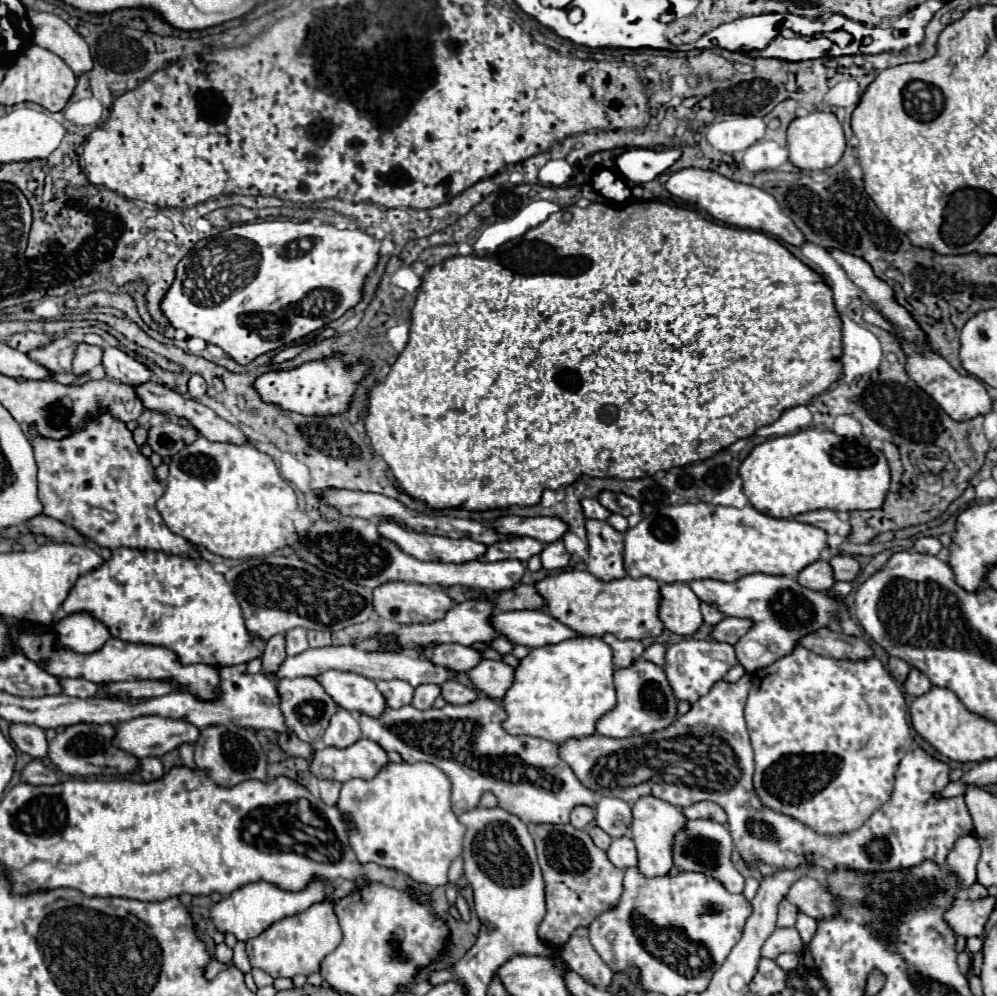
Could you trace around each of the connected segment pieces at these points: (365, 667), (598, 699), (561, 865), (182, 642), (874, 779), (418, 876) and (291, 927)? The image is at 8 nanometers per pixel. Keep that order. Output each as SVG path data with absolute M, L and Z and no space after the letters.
M339 645L339 647L319 647L319 649L307 649L301 655L295 657L287 657L281 665L279 671L267 675L269 679L283 679L283 677L317 677L323 671L329 669L337 669L337 671L351 671L351 673L359 673L363 677L369 677L373 681L379 679L403 679L409 681L413 687L421 685L421 683L435 683L435 685L443 685L445 681L449 681L453 677L453 671L447 671L445 667L437 667L429 661L421 661L415 655L407 655L403 651L369 651L369 649L361 649L355 645Z
M573 637L561 643L533 647L527 657L519 659L515 677L501 699L507 719L505 731L511 735L533 735L553 743L569 737L585 737L595 733L595 721L613 709L613 655L601 637Z
M529 825L535 839L539 865L545 879L547 913L539 925L541 941L561 947L577 927L589 927L591 921L617 905L623 893L623 871L613 867L607 855L595 847L589 833L573 825Z
M119 547L113 551L109 561L77 579L75 587L69 591L63 603L63 611L67 615L81 611L93 615L109 627L113 637L121 641L161 645L165 649L171 649L181 665L205 663L211 667L227 667L235 663L249 663L251 659L261 657L265 649L265 641L253 639L253 635L249 635L241 607L225 577L221 573L215 573L211 563L201 555L181 557L165 555L161 551Z
M795 647L789 655L783 655L773 665L755 673L751 683L753 685L751 685L751 691L747 697L747 705L745 705L745 719L747 719L747 727L749 727L751 747L755 753L753 787L755 787L757 797L761 799L761 803L773 811L779 811L783 815L789 815L789 817L801 821L803 825L811 827L819 835L843 835L843 833L851 833L851 831L859 829L881 805L885 805L889 801L891 791L893 791L893 777L895 777L897 765L903 759L903 755L911 749L911 741L913 741L911 729L907 723L905 697L903 697L901 689L897 687L895 679L885 671L883 663L877 657L857 659L857 661L833 659L833 657L815 655L815 653L807 651L805 647Z
M387 763L373 779L351 779L343 783L337 807L349 813L355 823L355 833L351 833L351 847L361 863L377 863L383 867L393 867L407 873L419 883L433 887L447 885L447 871L455 857L461 855L461 845L465 837L465 827L457 821L451 811L451 781L449 777L431 763Z
M321 901L311 905L307 911L285 917L265 929L257 939L247 941L247 955L251 967L263 969L271 977L293 977L293 975L309 975L319 971L321 959L333 951L341 943L341 927L337 927L337 917L333 915L333 905L329 901Z

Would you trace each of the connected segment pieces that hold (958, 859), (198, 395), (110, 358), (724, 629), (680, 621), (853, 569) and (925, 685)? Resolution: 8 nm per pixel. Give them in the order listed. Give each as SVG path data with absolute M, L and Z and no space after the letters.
M971 833L961 835L955 841L955 845L951 847L945 865L947 865L949 871L953 871L955 875L959 875L961 887L969 887L969 885L973 885L977 881L975 867L977 867L979 855L981 855L979 841Z
M191 375L191 379L189 379L189 383L187 383L187 387L189 387L189 397L191 399L203 399L205 397L205 391L207 391L207 385L205 385L205 379L201 377L201 375Z
M115 347L105 349L103 367L111 379L117 379L117 381L133 385L133 387L143 385L143 383L151 381L151 377L153 377L153 371L147 365L143 365L135 357L129 357L127 353L123 353Z
M725 617L721 623L715 625L713 629L713 639L715 641L725 641L735 645L737 639L741 639L749 629L753 627L751 619L739 619L739 617Z
M665 583L659 589L659 619L675 635L693 635L703 623L699 599L687 583Z
M835 555L831 561L829 561L831 569L833 569L833 577L837 581L853 581L855 575L859 573L859 563L849 557L849 555Z
M917 669L909 671L909 675L905 679L905 691L909 695L923 695L925 691L929 691L929 687L931 687L931 683L921 671L917 671Z

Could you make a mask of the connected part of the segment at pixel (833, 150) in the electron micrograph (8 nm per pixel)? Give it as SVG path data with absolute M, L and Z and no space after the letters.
M813 111L805 117L795 117L787 129L789 161L803 171L821 171L833 167L845 151L843 127L831 111Z

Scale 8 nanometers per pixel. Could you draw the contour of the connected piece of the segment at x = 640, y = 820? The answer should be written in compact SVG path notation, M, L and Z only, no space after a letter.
M645 795L645 797L639 797L633 807L631 807L631 813L633 813L633 821L629 825L629 831L631 831L631 837L635 841L635 847L637 847L637 869L641 875L645 877L659 877L659 875L667 875L671 869L673 869L673 857L671 857L671 847L673 847L673 835L685 827L685 815L681 815L681 809L671 805L671 803L665 803L663 799L657 799L657 797L651 797L651 795Z

